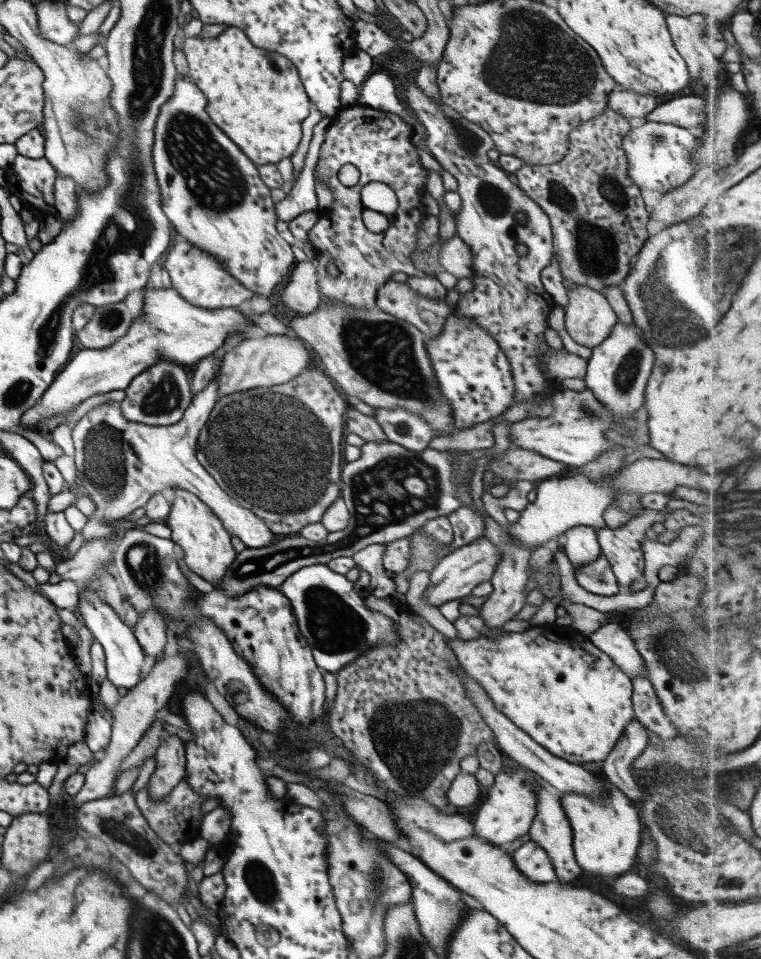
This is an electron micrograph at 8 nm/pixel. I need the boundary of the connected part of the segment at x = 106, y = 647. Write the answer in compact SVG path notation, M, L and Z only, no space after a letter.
M80 587L75 607L92 638L102 646L107 680L116 688L131 689L137 686L145 655L132 629L119 619L116 612L105 601L89 589L83 590Z

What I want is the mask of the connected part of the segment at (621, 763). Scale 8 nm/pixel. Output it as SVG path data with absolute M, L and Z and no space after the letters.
M635 718L623 729L611 752L602 760L602 774L635 804L646 799L640 783L629 774L630 764L648 744L646 729Z

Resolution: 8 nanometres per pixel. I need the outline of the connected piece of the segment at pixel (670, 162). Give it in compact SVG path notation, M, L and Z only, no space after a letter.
M649 121L629 129L621 143L628 166L627 178L639 190L656 191L662 195L683 186L696 174L697 165L693 163L692 158L692 154L698 147L695 133L692 130L681 128L679 125Z

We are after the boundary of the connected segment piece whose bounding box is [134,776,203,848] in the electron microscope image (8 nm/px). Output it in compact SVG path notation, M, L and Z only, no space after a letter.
M183 776L181 783L175 785L174 790L168 792L167 796L160 798L160 800L155 800L155 802L150 800L146 784L141 790L135 793L134 801L149 828L168 845L176 848L183 843L193 841L197 838L199 823L202 819L201 813L199 813L199 805L203 800L187 785L185 776Z

